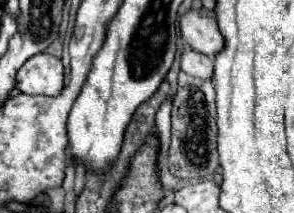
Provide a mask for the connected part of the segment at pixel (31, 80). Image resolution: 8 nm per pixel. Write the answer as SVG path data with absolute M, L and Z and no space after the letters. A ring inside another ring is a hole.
M46 52L32 56L16 76L16 88L22 94L58 96L64 86L64 68L60 58Z

